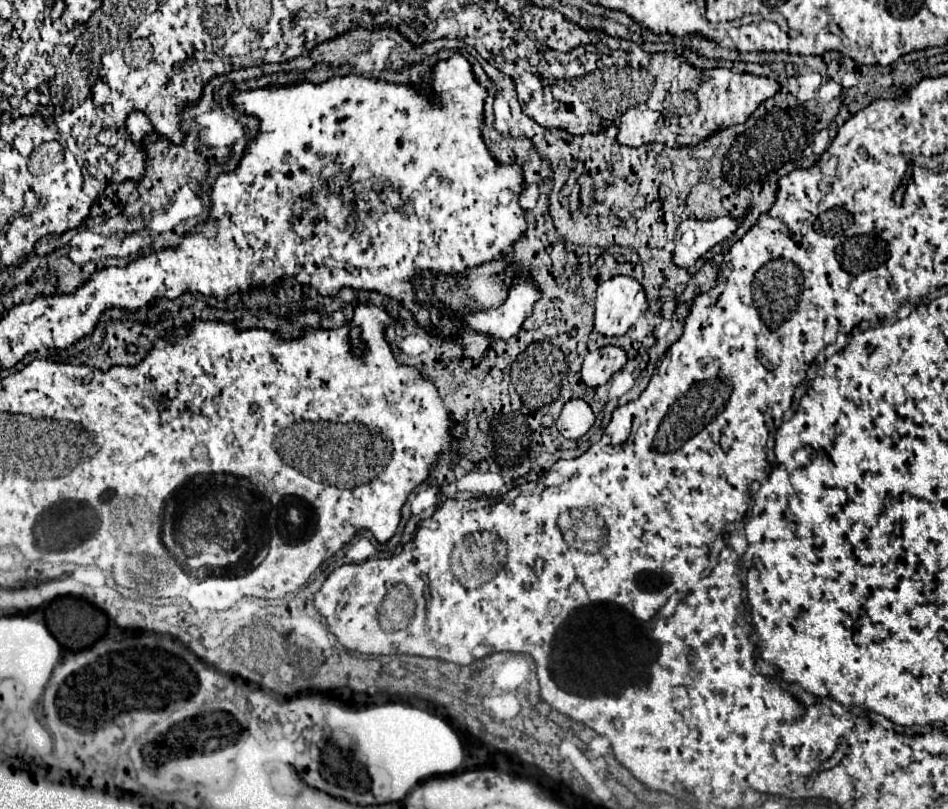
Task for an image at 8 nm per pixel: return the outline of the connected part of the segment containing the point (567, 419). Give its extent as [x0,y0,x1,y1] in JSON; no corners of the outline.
[557,398,595,438]

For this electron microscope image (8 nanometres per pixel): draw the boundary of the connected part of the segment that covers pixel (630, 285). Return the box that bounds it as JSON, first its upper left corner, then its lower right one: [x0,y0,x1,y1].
[595,276,647,336]

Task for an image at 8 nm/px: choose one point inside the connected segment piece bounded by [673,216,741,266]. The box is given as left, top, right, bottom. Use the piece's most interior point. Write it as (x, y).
(694, 237)

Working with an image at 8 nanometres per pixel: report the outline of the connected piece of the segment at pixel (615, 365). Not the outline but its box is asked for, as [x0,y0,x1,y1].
[583,346,627,388]

